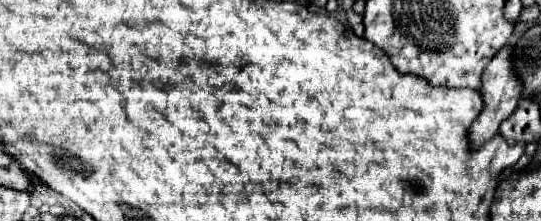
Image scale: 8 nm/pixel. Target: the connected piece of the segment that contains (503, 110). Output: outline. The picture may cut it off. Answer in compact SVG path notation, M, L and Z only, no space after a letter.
M506 44L486 66L484 74L482 74L482 88L480 94L484 98L484 110L482 114L474 120L474 124L470 126L470 142L472 146L480 146L486 140L494 138L498 132L498 126L516 110L518 100L522 96L522 80L518 78L518 74L514 74L514 66L512 66L512 56L514 56L514 46Z

